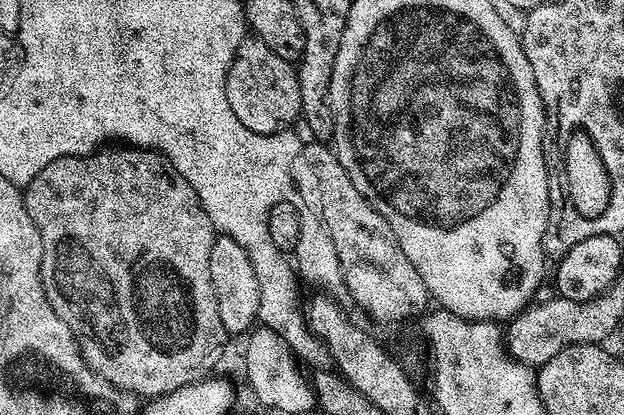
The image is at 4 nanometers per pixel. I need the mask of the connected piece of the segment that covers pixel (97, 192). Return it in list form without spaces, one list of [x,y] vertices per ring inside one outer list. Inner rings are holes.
[[[102,146],[88,156],[60,156],[55,158],[55,162],[43,166],[30,184],[24,185],[23,195],[27,214],[31,214],[31,222],[35,222],[43,246],[41,281],[47,302],[51,302],[55,314],[59,314],[59,318],[63,318],[63,322],[67,322],[69,329],[77,336],[90,368],[107,378],[107,382],[125,392],[132,392],[138,398],[156,398],[206,379],[212,373],[209,371],[222,362],[227,333],[219,318],[219,302],[211,282],[211,246],[217,241],[218,233],[191,182],[179,174],[177,167],[163,153],[154,152],[151,148]]]

